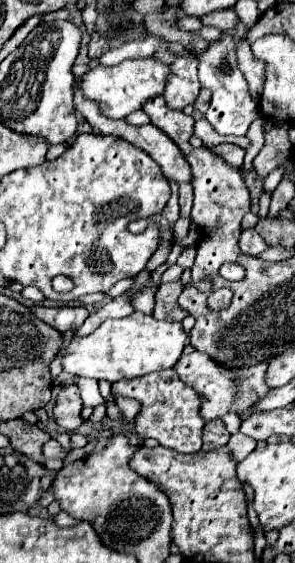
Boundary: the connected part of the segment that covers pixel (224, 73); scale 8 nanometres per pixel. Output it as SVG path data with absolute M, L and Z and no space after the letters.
M237 19L233 33L223 31L221 39L215 43L209 43L203 51L189 51L185 49L181 43L171 43L167 39L159 39L159 37L145 37L139 41L139 55L153 55L161 45L167 45L167 49L171 49L171 53L175 55L183 55L183 57L193 57L197 59L197 71L199 71L199 81L201 87L209 89L213 93L211 103L209 103L209 111L205 113L205 119L215 127L217 133L221 135L235 135L235 137L243 137L249 129L249 125L253 123L253 119L259 117L257 111L257 103L251 99L249 89L247 89L247 79L243 77L241 69L239 69L239 61L237 61L237 47L239 41L245 39L245 35L249 33L249 25L245 25L241 19Z

